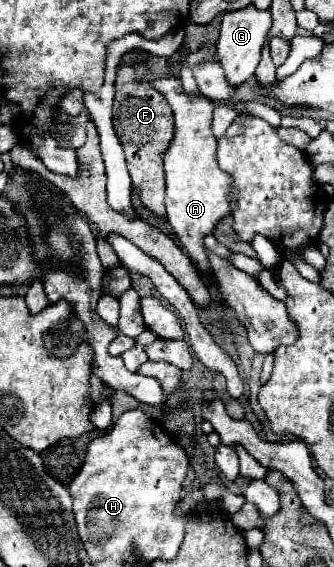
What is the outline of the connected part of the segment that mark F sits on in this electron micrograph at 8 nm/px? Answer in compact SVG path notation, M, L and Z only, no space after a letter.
M125 65L117 71L115 79L115 101L113 101L113 127L123 145L129 175L143 205L149 207L157 217L165 217L165 173L163 173L163 153L173 139L173 111L163 95L149 83L139 83L133 79L133 67Z

